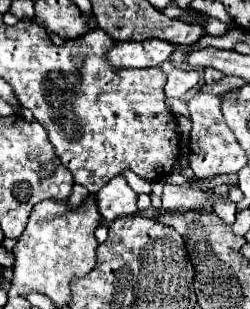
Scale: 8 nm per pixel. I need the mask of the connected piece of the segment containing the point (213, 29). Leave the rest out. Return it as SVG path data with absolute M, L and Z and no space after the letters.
M209 17L207 25L203 25L203 27L205 27L207 35L215 35L215 37L219 37L219 35L225 35L225 33L229 31L229 27L227 27L225 23L221 23L219 19L213 19L213 17Z

